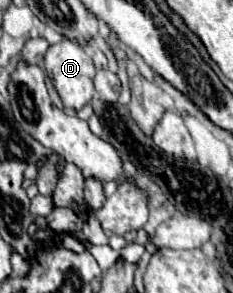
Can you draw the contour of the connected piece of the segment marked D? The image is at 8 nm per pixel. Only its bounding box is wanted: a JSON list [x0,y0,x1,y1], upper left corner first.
[45,39,95,111]

